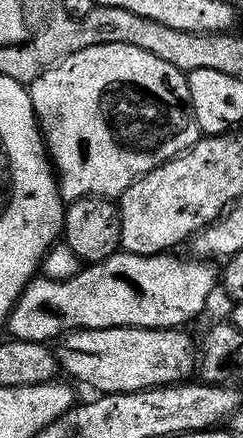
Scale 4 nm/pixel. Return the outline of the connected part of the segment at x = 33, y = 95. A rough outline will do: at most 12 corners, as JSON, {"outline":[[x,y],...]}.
{"outline":[[87,46],[28,85],[61,199],[174,155],[186,73]]}

